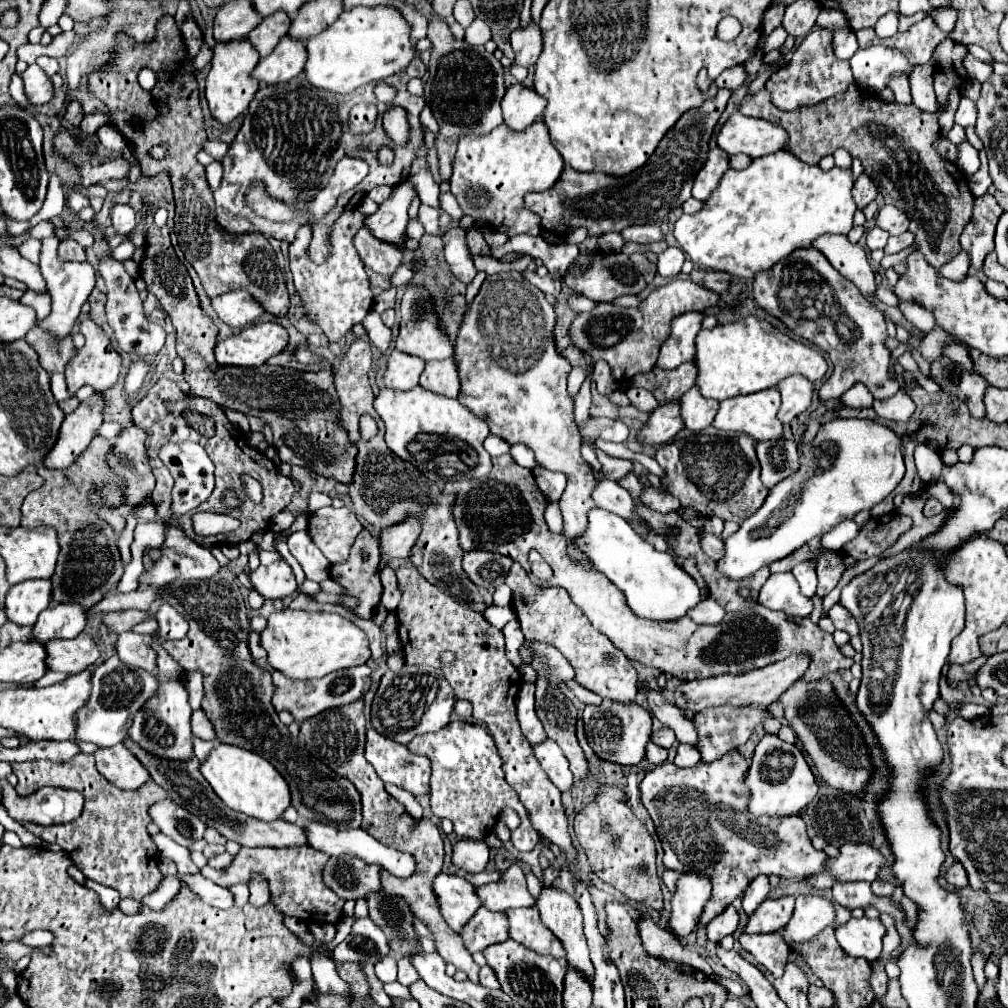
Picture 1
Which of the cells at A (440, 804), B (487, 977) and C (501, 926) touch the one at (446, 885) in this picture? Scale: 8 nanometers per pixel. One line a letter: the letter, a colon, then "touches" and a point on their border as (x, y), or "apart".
A: apart
B: apart
C: touches (470, 919)

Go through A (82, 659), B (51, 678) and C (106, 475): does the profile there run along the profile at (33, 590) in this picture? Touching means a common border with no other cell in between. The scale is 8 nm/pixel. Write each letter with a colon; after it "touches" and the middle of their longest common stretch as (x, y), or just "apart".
A: apart
B: apart
C: touches (52, 590)

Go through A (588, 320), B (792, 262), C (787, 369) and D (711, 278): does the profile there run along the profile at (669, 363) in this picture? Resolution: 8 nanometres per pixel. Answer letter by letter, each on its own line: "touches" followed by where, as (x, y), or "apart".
A: touches (670, 330)
B: apart
C: touches (695, 345)
D: apart

